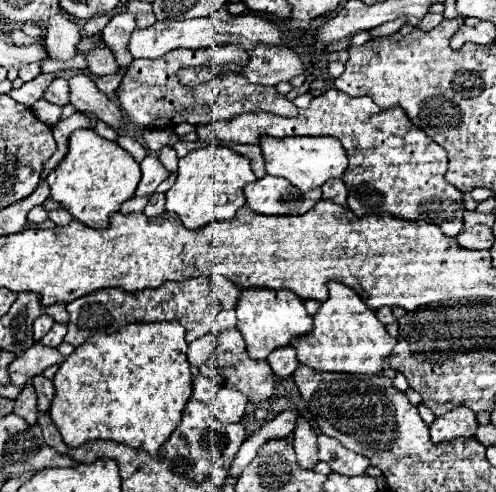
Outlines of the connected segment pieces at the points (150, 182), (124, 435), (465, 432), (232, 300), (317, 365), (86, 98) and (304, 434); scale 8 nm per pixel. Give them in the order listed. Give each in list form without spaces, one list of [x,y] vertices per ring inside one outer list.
[[[152,154],[146,156],[140,166],[142,166],[142,180],[140,180],[140,184],[138,184],[136,196],[154,194],[156,188],[158,188],[158,184],[164,182],[164,180],[170,176],[170,172],[168,172],[168,170],[160,164],[160,160],[158,160],[156,156],[152,156]]]
[[[176,320],[162,324],[130,324],[116,334],[92,336],[88,344],[78,346],[60,364],[54,376],[56,396],[50,406],[50,418],[62,434],[66,446],[80,448],[92,440],[112,440],[158,456],[160,446],[180,426],[182,410],[192,396],[194,378],[190,374],[186,352],[188,344],[184,340],[184,328]]]
[[[454,408],[454,412],[448,412],[446,416],[440,416],[430,426],[432,442],[450,442],[456,438],[474,438],[478,428],[476,414],[468,408]]]
[[[212,276],[210,278],[210,290],[216,294],[216,298],[222,302],[224,310],[232,310],[238,304],[240,292],[236,284],[230,284],[230,280],[226,280],[224,276]]]
[[[330,282],[330,298],[320,306],[314,316],[314,330],[292,342],[298,352],[300,364],[318,372],[348,372],[348,374],[384,374],[394,378],[388,358],[396,346],[376,314],[362,304],[362,298],[344,284]]]
[[[86,74],[70,78],[70,104],[76,108],[76,112],[94,114],[114,130],[120,130],[124,126],[124,116],[118,104],[108,100],[108,96],[102,94]]]
[[[306,418],[298,420],[298,428],[294,430],[292,444],[298,456],[298,466],[304,470],[312,470],[320,462],[316,438],[318,438],[318,432],[314,430],[314,426]]]

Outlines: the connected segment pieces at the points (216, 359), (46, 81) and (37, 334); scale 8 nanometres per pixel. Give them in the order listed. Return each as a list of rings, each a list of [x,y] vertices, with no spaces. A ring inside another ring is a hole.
[[[226,330],[226,332],[220,334],[218,346],[216,346],[214,354],[198,368],[198,372],[204,374],[204,376],[208,376],[208,378],[218,380],[222,386],[240,390],[242,394],[248,396],[248,400],[252,404],[266,402],[274,394],[274,374],[272,374],[268,362],[266,360],[264,362],[258,362],[258,360],[250,360],[248,358],[244,338],[242,338],[242,334],[238,330]]]
[[[40,74],[34,80],[22,84],[18,90],[12,90],[10,96],[16,102],[24,104],[24,106],[32,106],[34,102],[38,102],[44,96],[44,92],[48,90],[48,86],[50,86],[52,80],[54,80],[54,74]]]
[[[48,314],[38,316],[38,318],[34,320],[34,340],[40,342],[40,338],[52,328],[52,324],[54,324],[54,320],[52,320]]]

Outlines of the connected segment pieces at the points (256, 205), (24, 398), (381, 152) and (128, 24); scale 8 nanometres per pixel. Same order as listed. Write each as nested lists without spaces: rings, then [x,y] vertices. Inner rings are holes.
[[[264,176],[244,188],[246,204],[258,214],[288,216],[288,214],[306,214],[322,198],[322,190],[298,192],[288,180],[276,176]]]
[[[26,384],[22,394],[18,396],[16,400],[16,406],[14,406],[14,412],[24,418],[28,424],[36,424],[36,418],[38,418],[38,410],[36,410],[36,392],[34,392],[34,386],[32,384]]]
[[[332,88],[316,96],[306,110],[298,110],[294,118],[282,118],[270,112],[240,114],[230,120],[216,120],[196,126],[198,138],[216,142],[256,144],[260,136],[334,136],[348,152],[350,164],[344,174],[348,190],[348,208],[358,216],[390,214],[402,220],[424,220],[442,228],[446,236],[458,236],[464,226],[464,194],[444,180],[448,156],[442,146],[416,128],[402,108],[382,110],[370,96],[350,98]]]
[[[120,12],[120,14],[114,14],[112,20],[106,24],[106,28],[102,30],[102,38],[106,44],[110,44],[110,48],[114,50],[114,56],[116,56],[116,62],[118,66],[124,66],[128,68],[132,64],[132,56],[126,52],[126,44],[132,36],[136,28],[136,20],[130,12]]]

